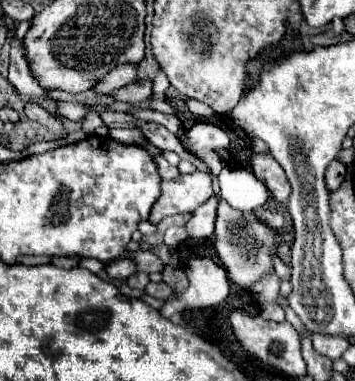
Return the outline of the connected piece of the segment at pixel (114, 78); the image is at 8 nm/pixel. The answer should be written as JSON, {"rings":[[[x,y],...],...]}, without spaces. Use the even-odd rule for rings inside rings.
{"rings":[[[118,65],[118,67],[114,67],[100,83],[96,83],[92,91],[94,91],[96,95],[108,97],[108,95],[112,95],[116,89],[132,83],[134,77],[136,77],[136,65]]]}

